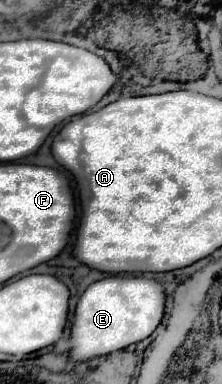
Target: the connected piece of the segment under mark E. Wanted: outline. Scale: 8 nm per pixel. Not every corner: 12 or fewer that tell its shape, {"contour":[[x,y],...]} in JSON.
{"contour":[[109,275],[77,303],[69,357],[87,361],[157,329],[165,289]]}

